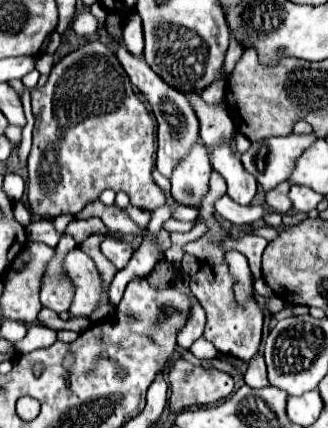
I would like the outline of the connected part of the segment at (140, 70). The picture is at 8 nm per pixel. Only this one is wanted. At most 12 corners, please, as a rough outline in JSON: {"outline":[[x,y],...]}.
{"outline":[[115,51],[159,123],[155,168],[171,177],[199,141],[191,103],[145,59]]}

